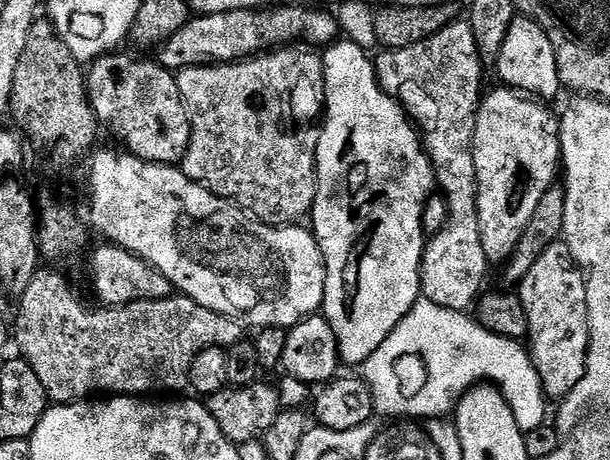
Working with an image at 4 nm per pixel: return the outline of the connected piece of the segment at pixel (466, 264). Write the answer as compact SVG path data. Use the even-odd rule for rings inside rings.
M457 20L451 22L446 28L442 28L442 32L434 32L434 36L430 36L426 40L422 40L418 44L410 44L410 48L398 48L397 50L379 51L380 55L375 55L374 65L376 67L376 81L380 83L381 88L386 91L390 97L396 99L404 108L404 113L418 127L419 133L422 135L424 144L424 152L428 159L432 161L432 168L436 171L436 186L444 193L444 198L448 201L448 219L444 222L444 227L437 232L436 235L427 239L424 255L422 256L422 264L420 265L420 289L423 297L429 298L434 304L438 304L442 308L450 308L451 310L467 311L469 307L475 303L485 289L484 277L488 274L490 263L486 256L485 250L482 248L482 232L478 228L478 200L476 199L476 173L474 172L474 152L472 151L472 141L474 140L474 124L476 123L476 111L480 109L482 101L482 89L480 90L480 69L482 63L480 61L480 53L478 52L478 44L474 40L474 32L467 21Z

